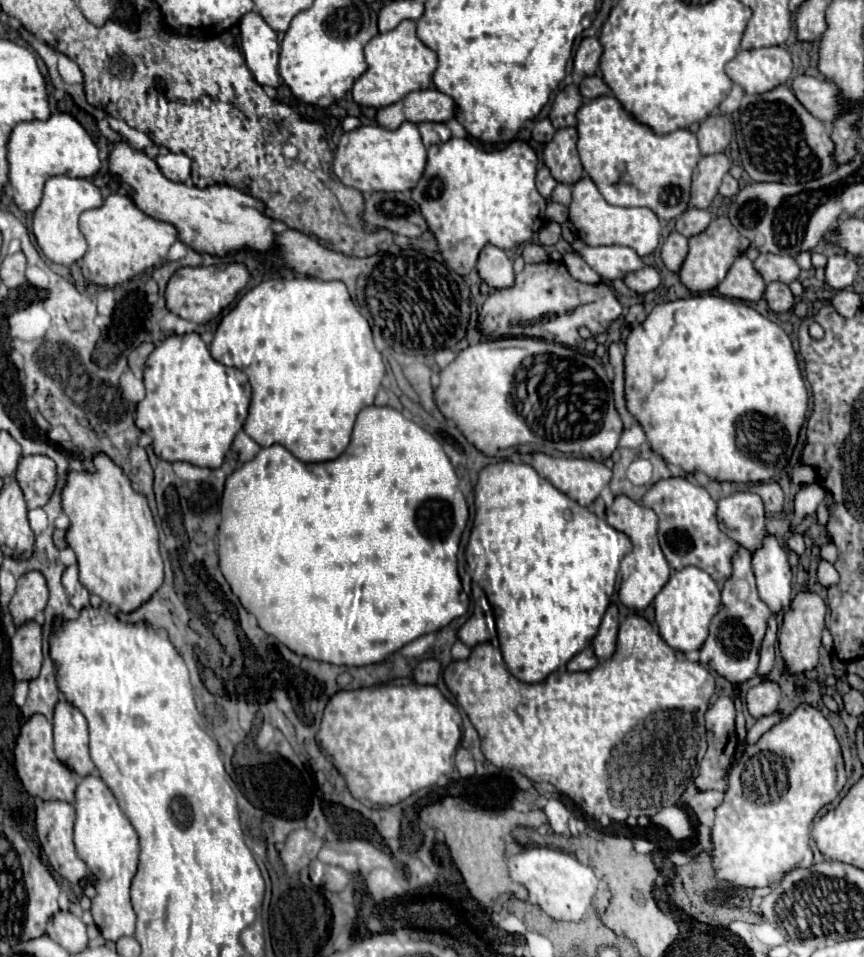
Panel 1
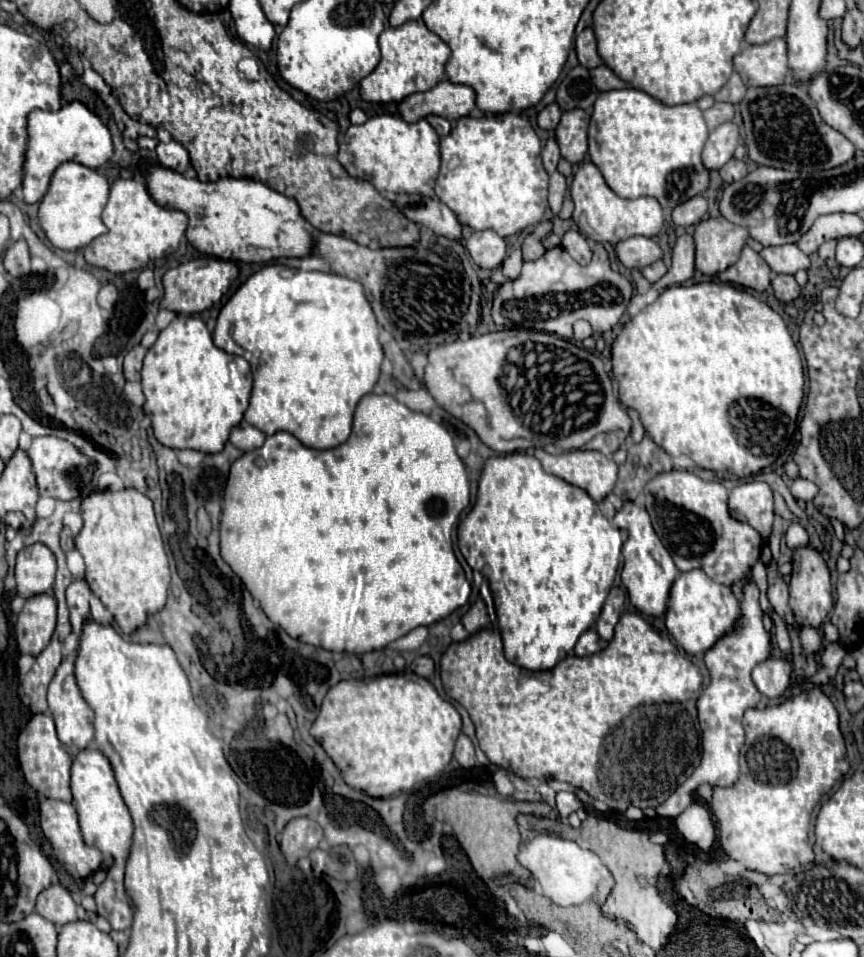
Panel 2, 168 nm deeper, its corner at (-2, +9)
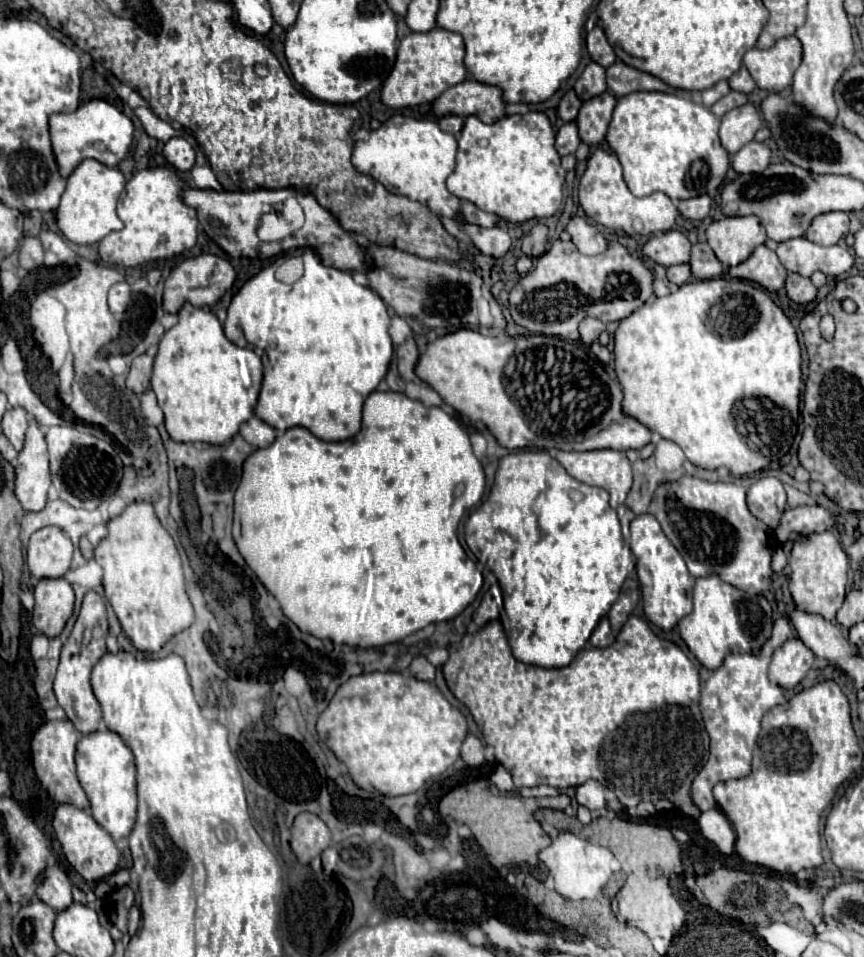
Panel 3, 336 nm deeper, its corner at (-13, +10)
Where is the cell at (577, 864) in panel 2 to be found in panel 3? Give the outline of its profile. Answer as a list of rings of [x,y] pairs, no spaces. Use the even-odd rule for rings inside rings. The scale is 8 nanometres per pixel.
[[[561,832],[551,846],[547,846],[545,850],[541,850],[539,860],[545,862],[545,866],[549,868],[553,880],[555,880],[555,890],[569,898],[569,900],[587,900],[587,898],[595,898],[597,894],[601,894],[603,886],[607,884],[607,880],[611,878],[613,870],[611,870],[611,860],[613,854],[609,848],[591,844],[571,832]]]

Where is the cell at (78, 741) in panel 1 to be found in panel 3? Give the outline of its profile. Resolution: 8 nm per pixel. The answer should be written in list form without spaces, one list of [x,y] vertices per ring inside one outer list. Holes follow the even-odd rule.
[[[87,592],[83,598],[83,606],[81,612],[77,616],[77,622],[73,626],[73,632],[69,634],[67,642],[61,648],[61,656],[59,656],[59,668],[57,668],[57,676],[55,676],[55,696],[59,706],[67,712],[67,718],[73,722],[73,726],[81,732],[93,732],[101,726],[101,706],[93,694],[91,688],[91,670],[93,666],[99,662],[99,658],[107,652],[105,646],[105,638],[109,632],[109,624],[107,624],[107,610],[105,610],[105,602],[97,592]]]

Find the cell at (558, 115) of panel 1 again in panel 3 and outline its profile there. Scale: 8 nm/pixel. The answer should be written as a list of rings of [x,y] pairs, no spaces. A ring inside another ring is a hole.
[[[597,62],[587,64],[587,68],[583,70],[583,74],[579,76],[579,80],[575,82],[575,92],[577,96],[585,102],[597,94],[603,94],[607,90],[605,84],[605,68]]]

